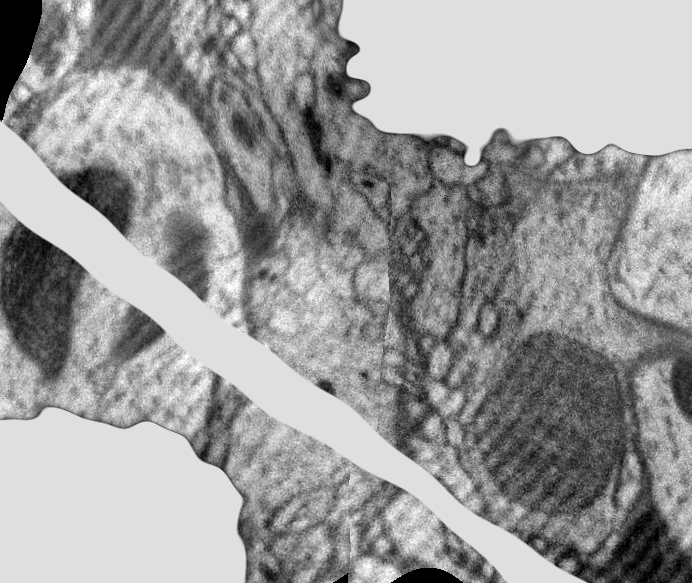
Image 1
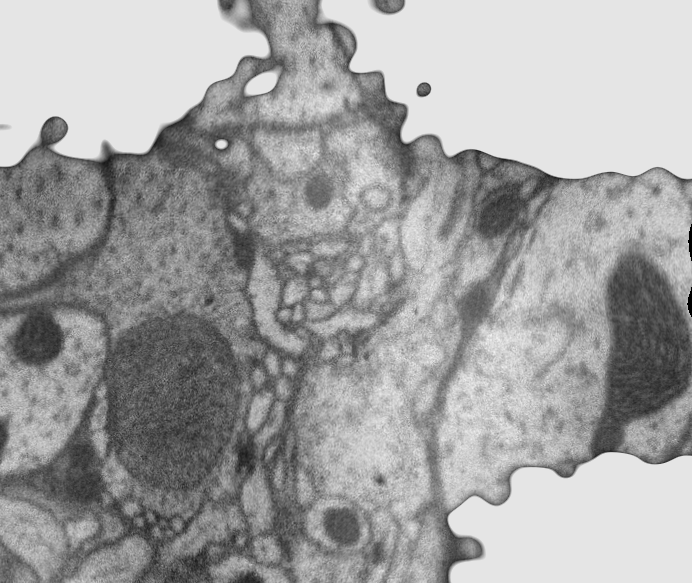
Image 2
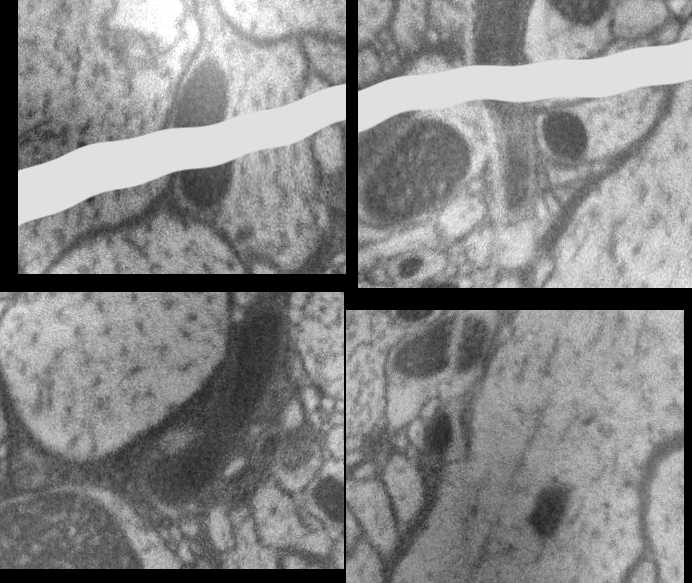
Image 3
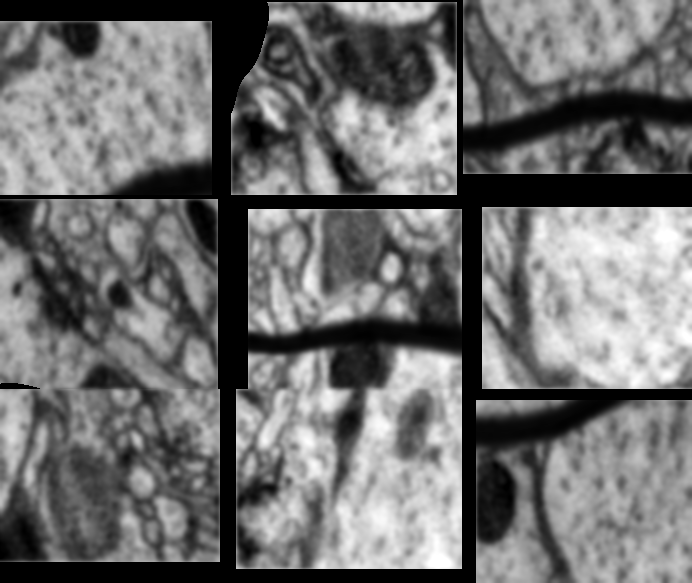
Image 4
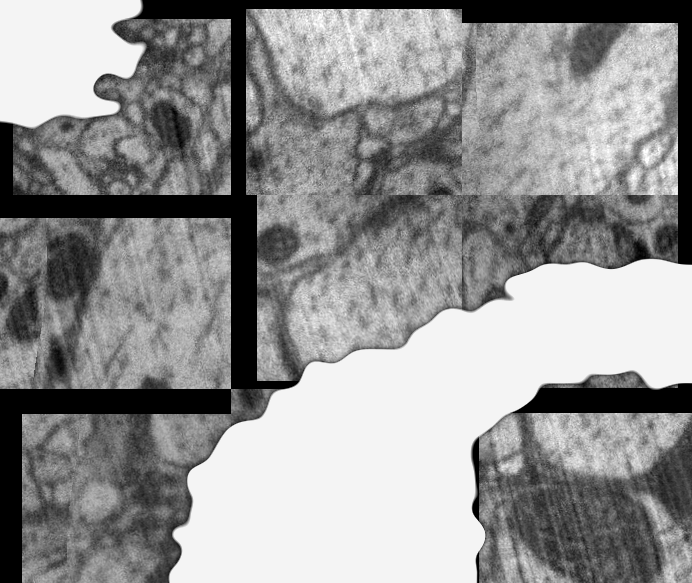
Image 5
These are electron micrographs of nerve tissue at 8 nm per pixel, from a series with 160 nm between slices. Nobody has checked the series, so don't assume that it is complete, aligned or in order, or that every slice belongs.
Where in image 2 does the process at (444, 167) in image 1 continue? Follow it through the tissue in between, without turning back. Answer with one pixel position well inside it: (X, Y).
(290, 155)

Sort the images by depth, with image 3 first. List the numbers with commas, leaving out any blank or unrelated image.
3, 5, 4, 2, 1

